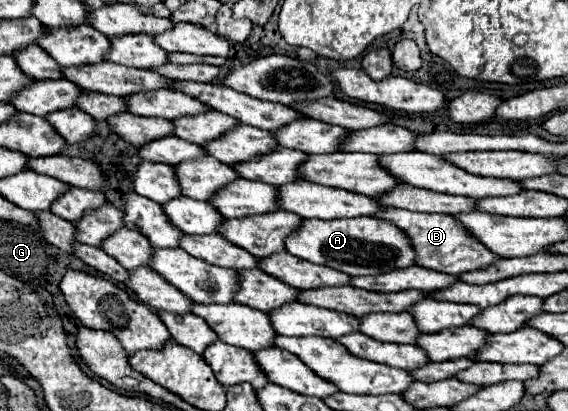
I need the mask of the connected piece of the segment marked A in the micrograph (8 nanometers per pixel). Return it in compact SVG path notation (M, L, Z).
M370 216L302 220L302 224L284 240L284 248L292 256L330 266L348 276L378 276L382 272L414 264L414 250L406 242L406 236L402 236L398 228L392 228L392 224L386 224L384 220L374 220Z

